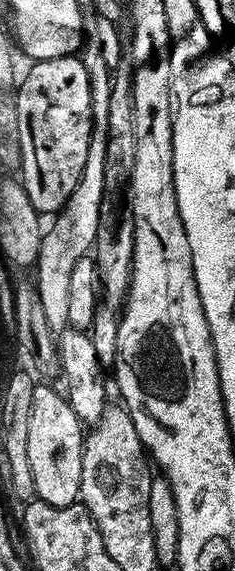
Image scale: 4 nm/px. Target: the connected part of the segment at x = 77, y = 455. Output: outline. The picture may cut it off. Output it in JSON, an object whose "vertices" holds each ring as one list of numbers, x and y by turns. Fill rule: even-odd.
{"vertices":[[40,381,32,388,30,401,30,433,26,437,26,457,30,457,30,473,34,477,35,498,55,507,77,502,82,481,82,455,85,428,59,390]]}

